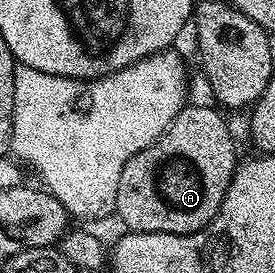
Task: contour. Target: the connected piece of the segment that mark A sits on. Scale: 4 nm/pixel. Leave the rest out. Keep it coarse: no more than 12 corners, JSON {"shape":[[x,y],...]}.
{"shape":[[185,105],[126,160],[138,234],[212,223],[238,165],[216,106]]}

